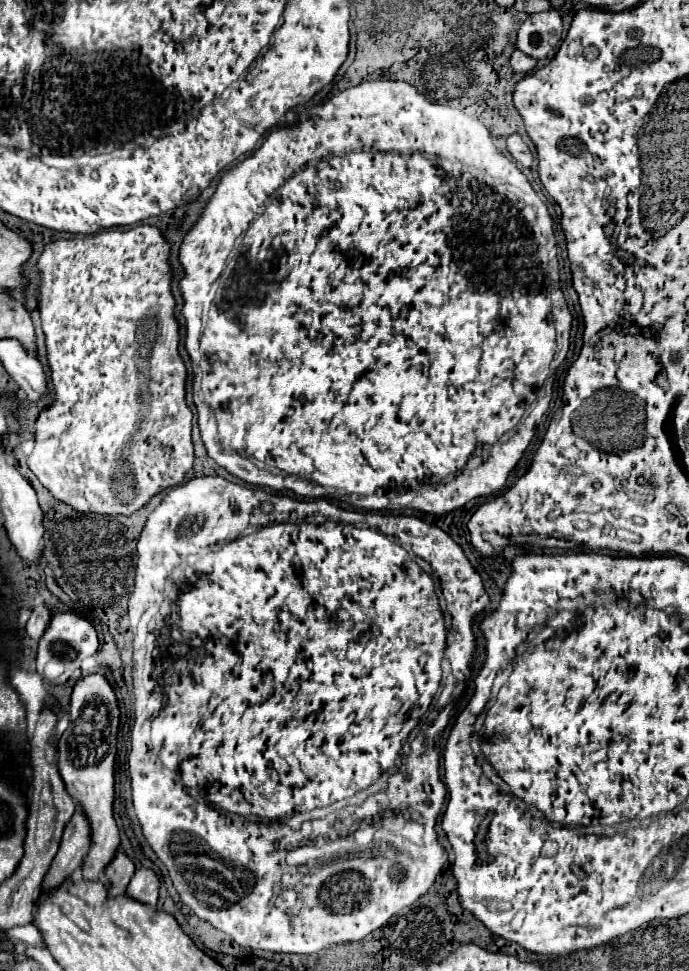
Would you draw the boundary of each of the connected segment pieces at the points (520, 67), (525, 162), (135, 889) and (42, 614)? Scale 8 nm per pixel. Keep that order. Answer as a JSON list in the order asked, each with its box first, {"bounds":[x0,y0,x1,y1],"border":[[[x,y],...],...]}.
[{"bounds":[510,49,536,73],"border":[[[516,49],[512,53],[512,57],[510,57],[510,65],[512,65],[512,69],[516,73],[528,73],[528,71],[532,71],[536,67],[536,59],[532,59],[526,53],[520,53],[520,49]]]},{"bounds":[506,135,532,167],"border":[[[508,135],[506,137],[506,147],[508,147],[508,153],[522,165],[522,167],[530,167],[532,165],[532,153],[528,149],[528,145],[522,141],[520,135]]]},{"bounds":[126,869,160,909],"border":[[[138,869],[126,889],[126,897],[156,909],[158,887],[160,887],[160,879],[156,877],[156,873],[152,873],[150,869]]]},{"bounds":[26,605,52,641],"border":[[[46,605],[34,607],[34,609],[32,609],[32,615],[30,615],[28,623],[26,623],[26,633],[28,633],[32,639],[38,641],[40,635],[44,633],[44,629],[46,629],[50,617],[52,617],[52,615],[50,615],[50,609],[48,609]]]}]

